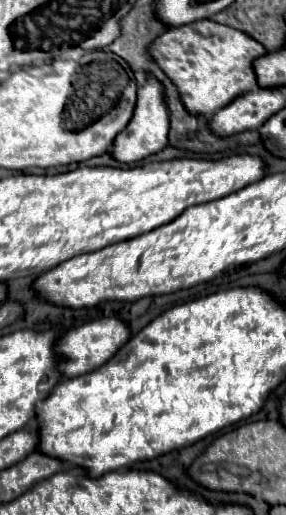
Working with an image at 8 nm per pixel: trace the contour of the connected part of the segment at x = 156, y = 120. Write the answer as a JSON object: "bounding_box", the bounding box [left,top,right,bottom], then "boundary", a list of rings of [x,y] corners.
{"bounding_box":[113,76,169,162],"boundary":[[[145,76],[145,84],[139,88],[139,98],[135,106],[135,114],[127,128],[119,132],[113,144],[113,158],[119,162],[137,162],[143,160],[149,154],[159,152],[167,144],[169,136],[169,112],[167,104],[163,104],[163,88],[159,88],[159,80],[151,80],[151,76]]]}

